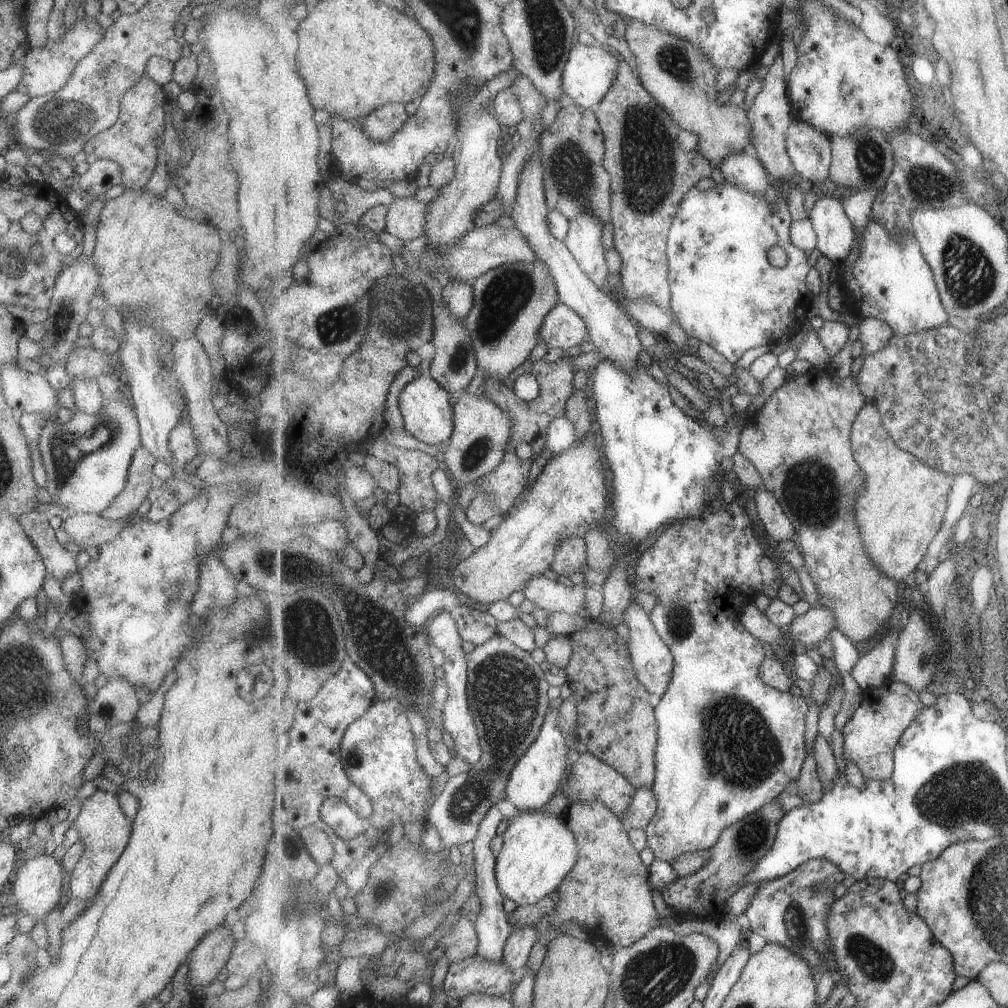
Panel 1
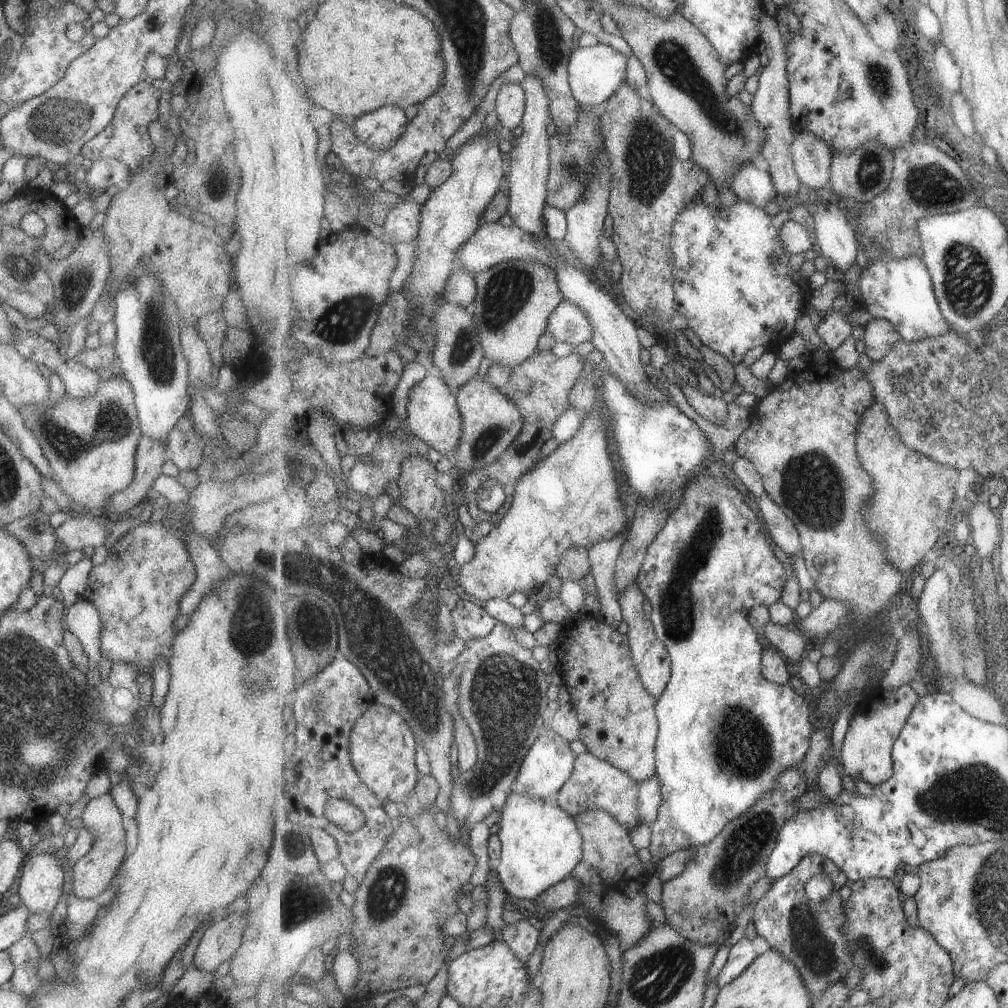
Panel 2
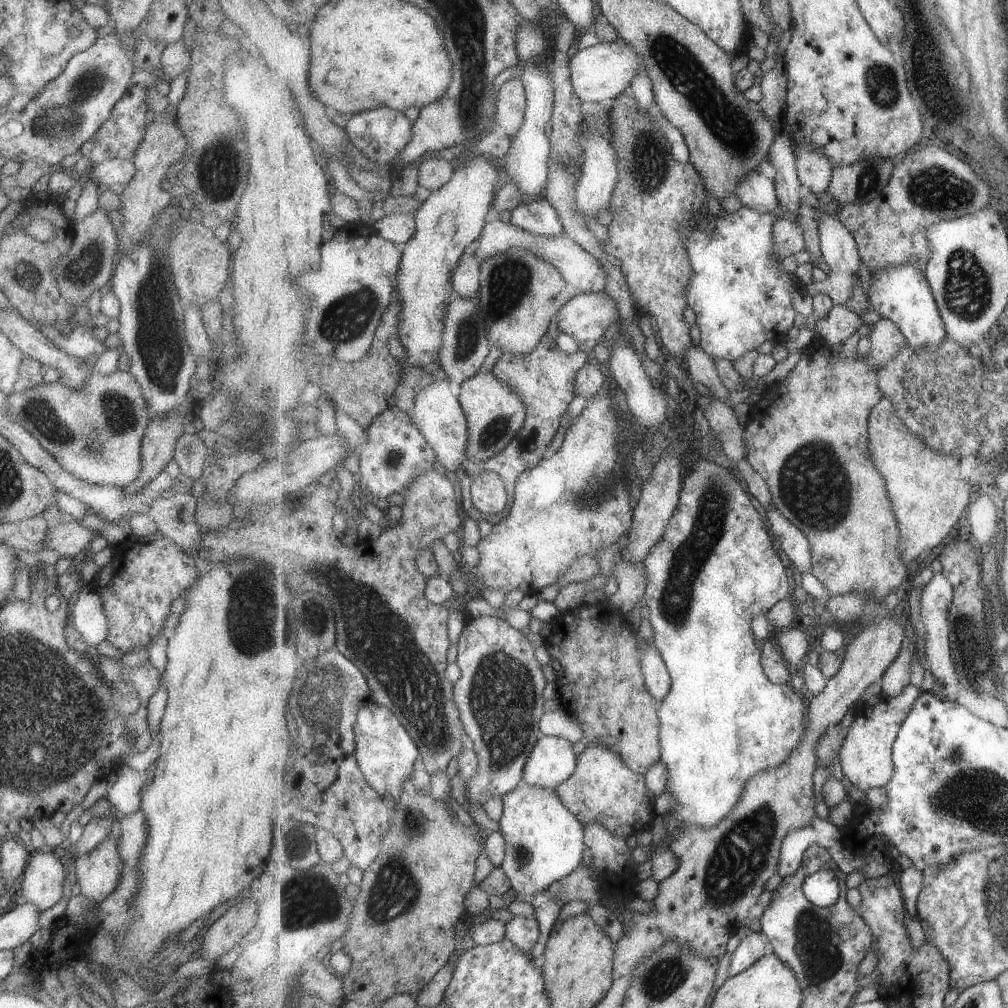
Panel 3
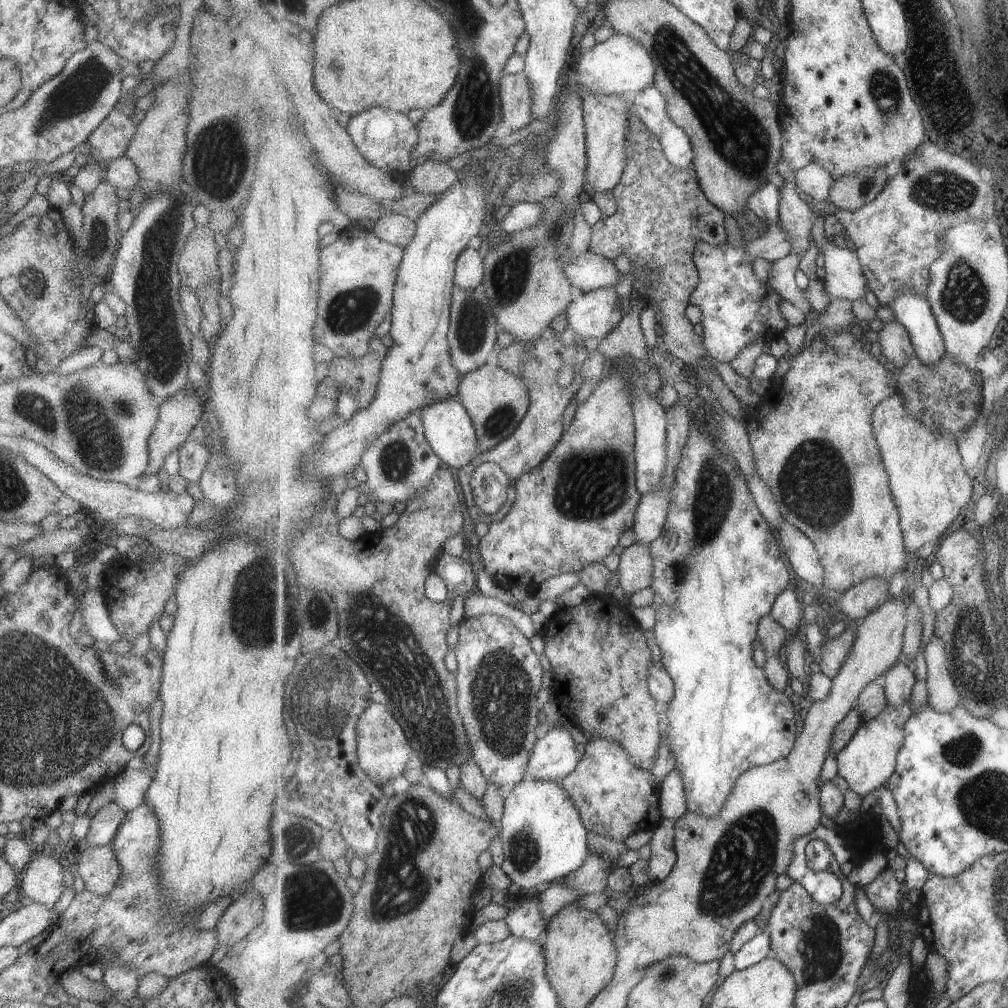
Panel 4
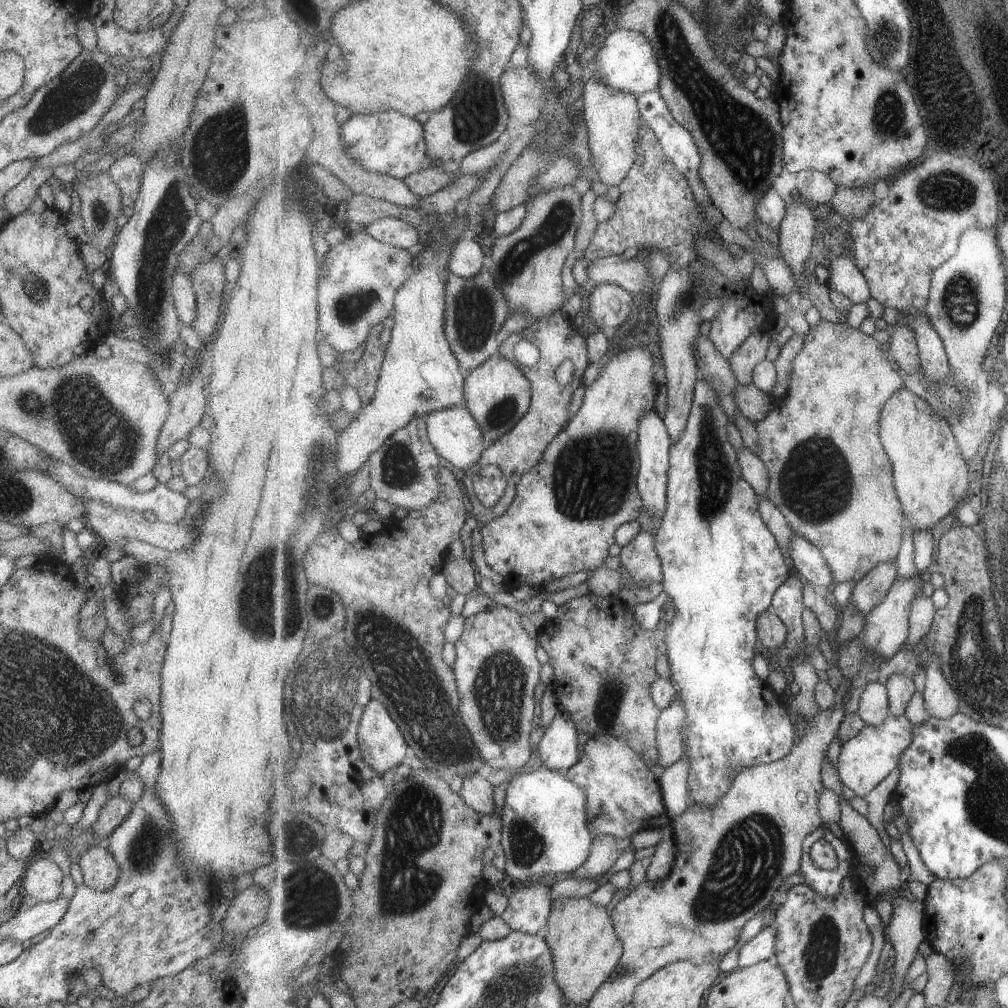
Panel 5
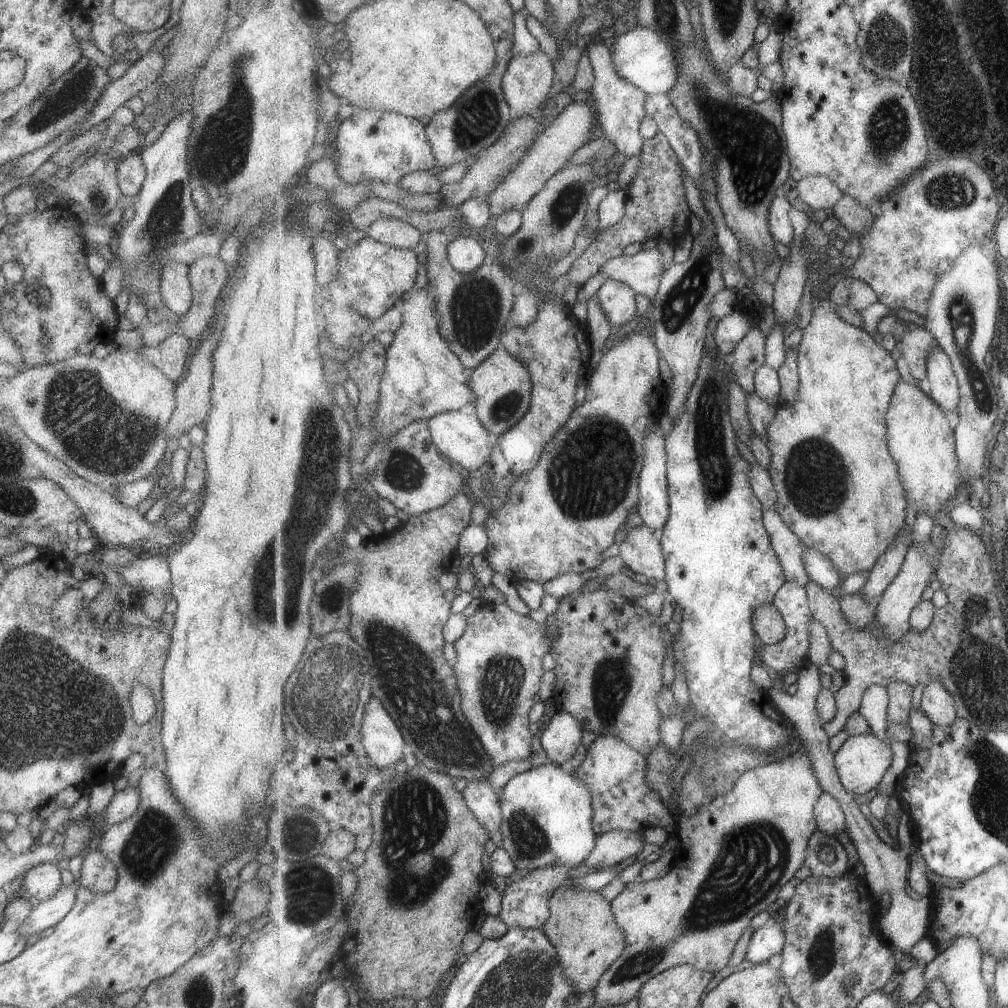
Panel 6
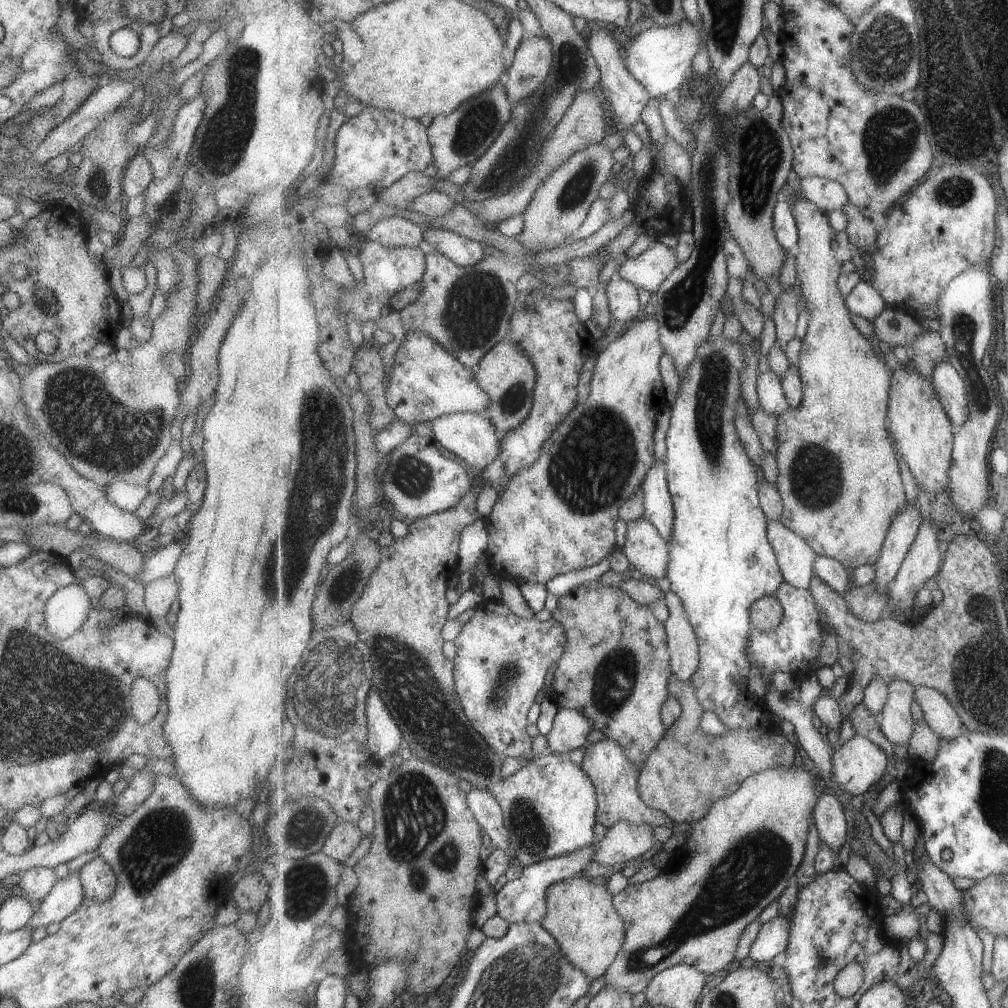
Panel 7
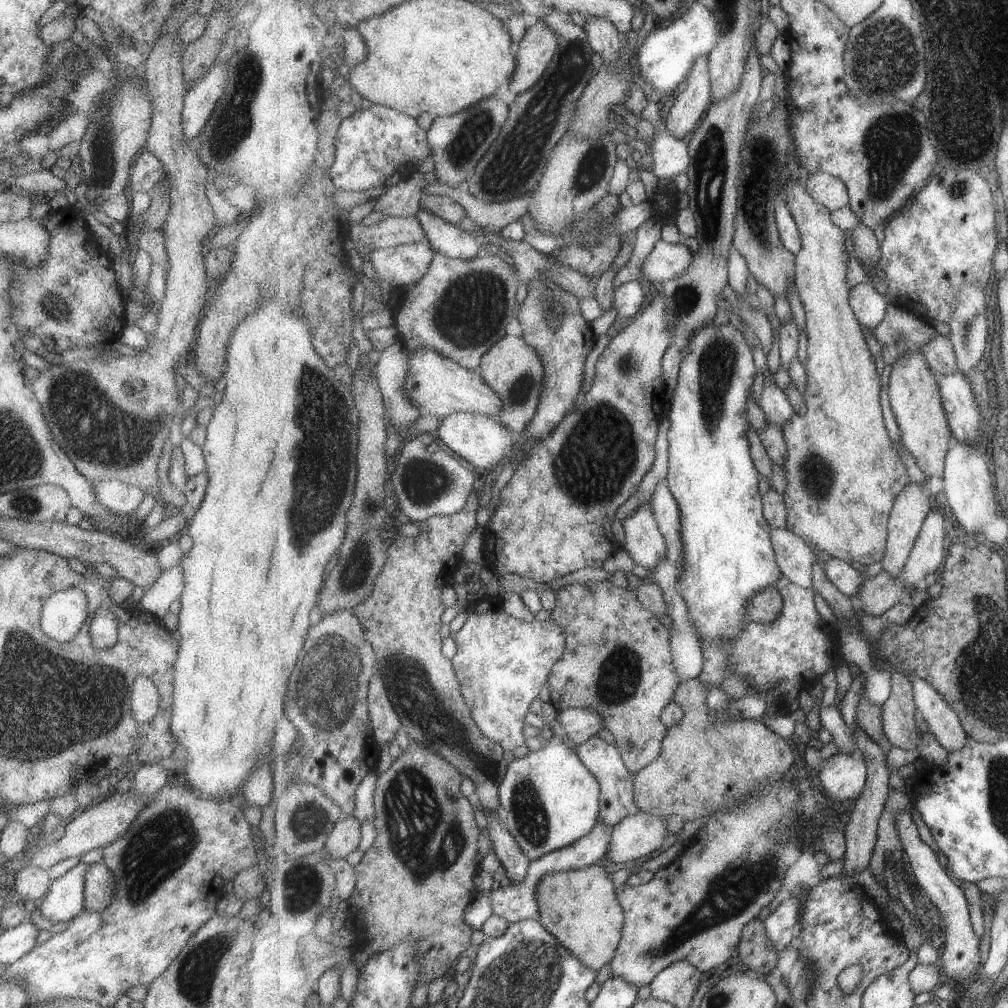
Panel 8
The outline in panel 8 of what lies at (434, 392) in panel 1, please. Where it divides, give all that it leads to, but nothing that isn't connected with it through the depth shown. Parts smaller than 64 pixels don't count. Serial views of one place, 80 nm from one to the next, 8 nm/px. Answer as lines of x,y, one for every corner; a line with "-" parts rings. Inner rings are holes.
457,412
440,420
436,435
442,444
453,450
459,457
467,460
478,471
485,471
499,465
499,462
511,456
515,435
503,426
499,418
478,413

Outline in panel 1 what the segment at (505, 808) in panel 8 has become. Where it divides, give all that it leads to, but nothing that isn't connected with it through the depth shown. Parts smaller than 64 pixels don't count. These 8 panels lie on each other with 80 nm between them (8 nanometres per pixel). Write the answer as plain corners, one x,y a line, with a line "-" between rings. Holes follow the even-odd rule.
545,808
519,810
510,819
510,825
503,836
504,845
496,860
496,877
504,896
519,906
539,902
553,891
557,891
580,859
578,840
569,828
565,816
550,813

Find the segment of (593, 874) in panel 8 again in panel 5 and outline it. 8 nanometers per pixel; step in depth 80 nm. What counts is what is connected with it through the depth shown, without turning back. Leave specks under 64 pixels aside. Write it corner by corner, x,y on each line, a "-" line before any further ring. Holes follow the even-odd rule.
589,898
557,899
552,904
548,925
543,933
554,956
555,980
566,1002
588,1005
623,957
623,944
615,930
612,914

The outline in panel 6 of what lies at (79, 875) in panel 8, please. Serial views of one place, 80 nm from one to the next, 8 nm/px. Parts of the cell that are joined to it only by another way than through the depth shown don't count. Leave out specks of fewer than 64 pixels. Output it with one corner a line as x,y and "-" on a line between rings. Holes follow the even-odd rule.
74,880
69,886
61,885
51,897
40,901
35,908
32,908
27,919
17,926
15,932
27,938
48,927
54,927
74,906
79,886
78,880

